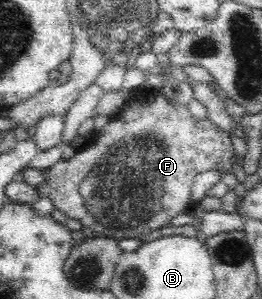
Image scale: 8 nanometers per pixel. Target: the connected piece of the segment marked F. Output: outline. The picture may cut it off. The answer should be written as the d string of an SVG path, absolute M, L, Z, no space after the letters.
M160 91L140 92L132 96L118 109L111 122L91 137L93 140L76 150L73 157L62 158L51 166L39 169L44 183L34 188L39 198L50 199L53 207L66 218L79 221L98 236L116 241L128 238L140 241L150 231L170 225L170 220L176 215L190 211L194 205L190 196L196 175L211 169L233 171L230 159L235 151L229 132L220 129L208 118L197 121L186 106L172 102Z

